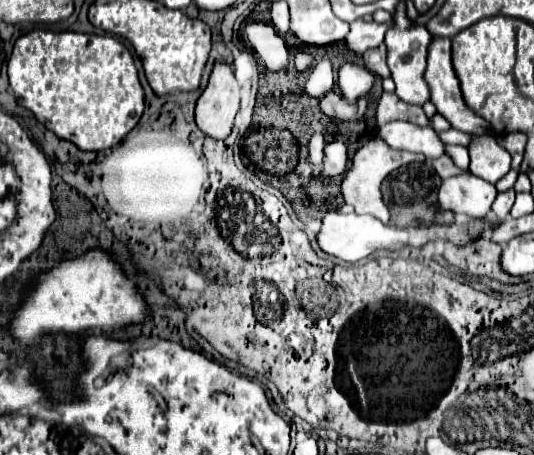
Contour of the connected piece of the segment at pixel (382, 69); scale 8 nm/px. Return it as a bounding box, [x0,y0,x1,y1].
[363,46,389,78]

